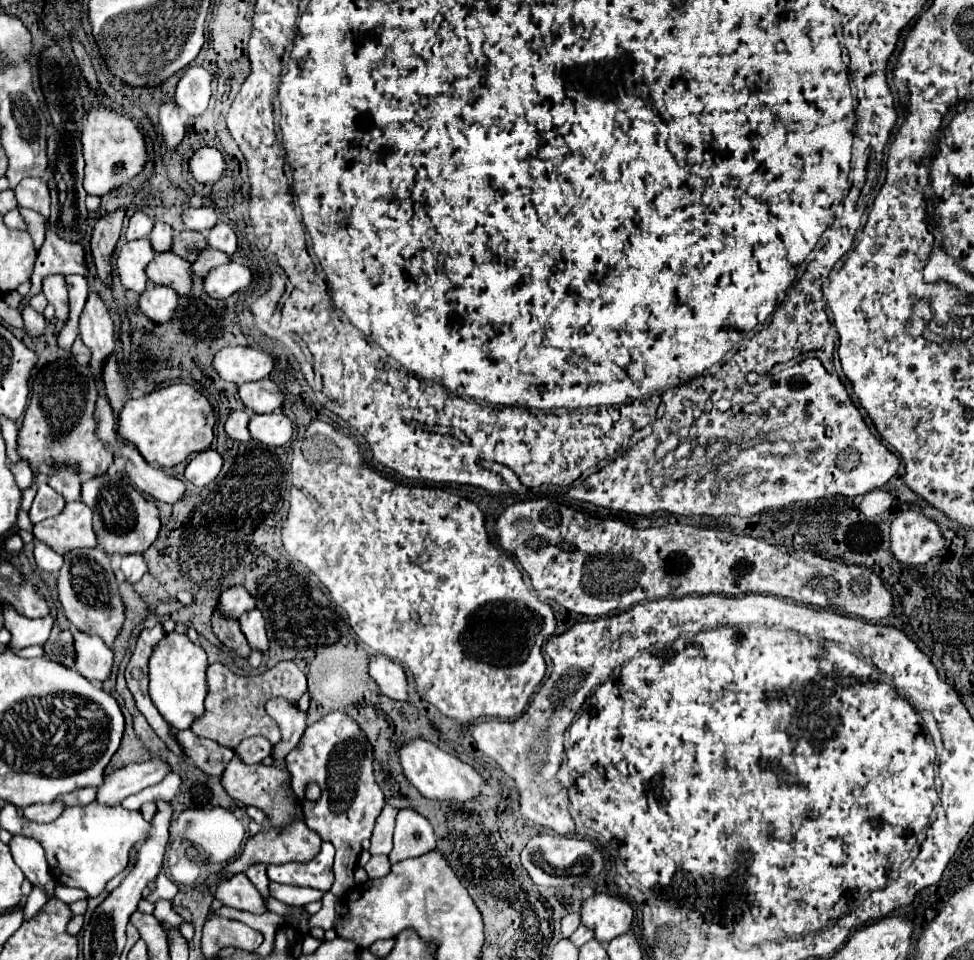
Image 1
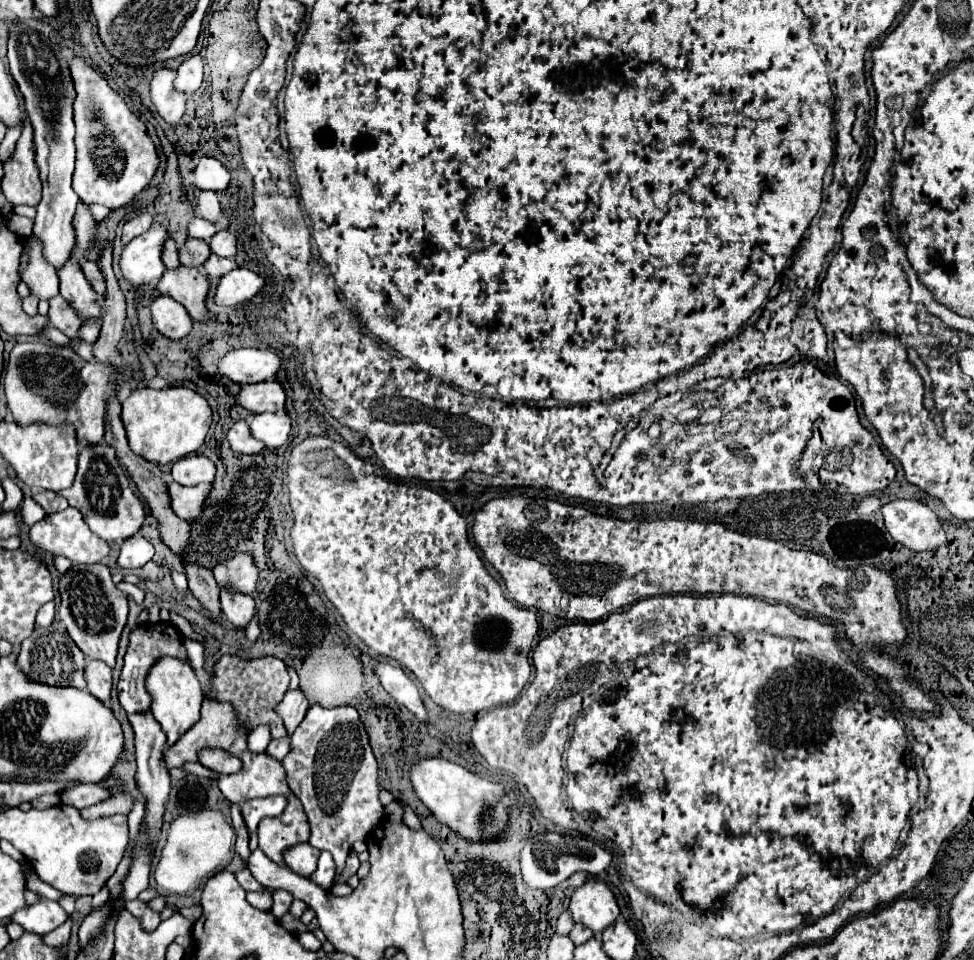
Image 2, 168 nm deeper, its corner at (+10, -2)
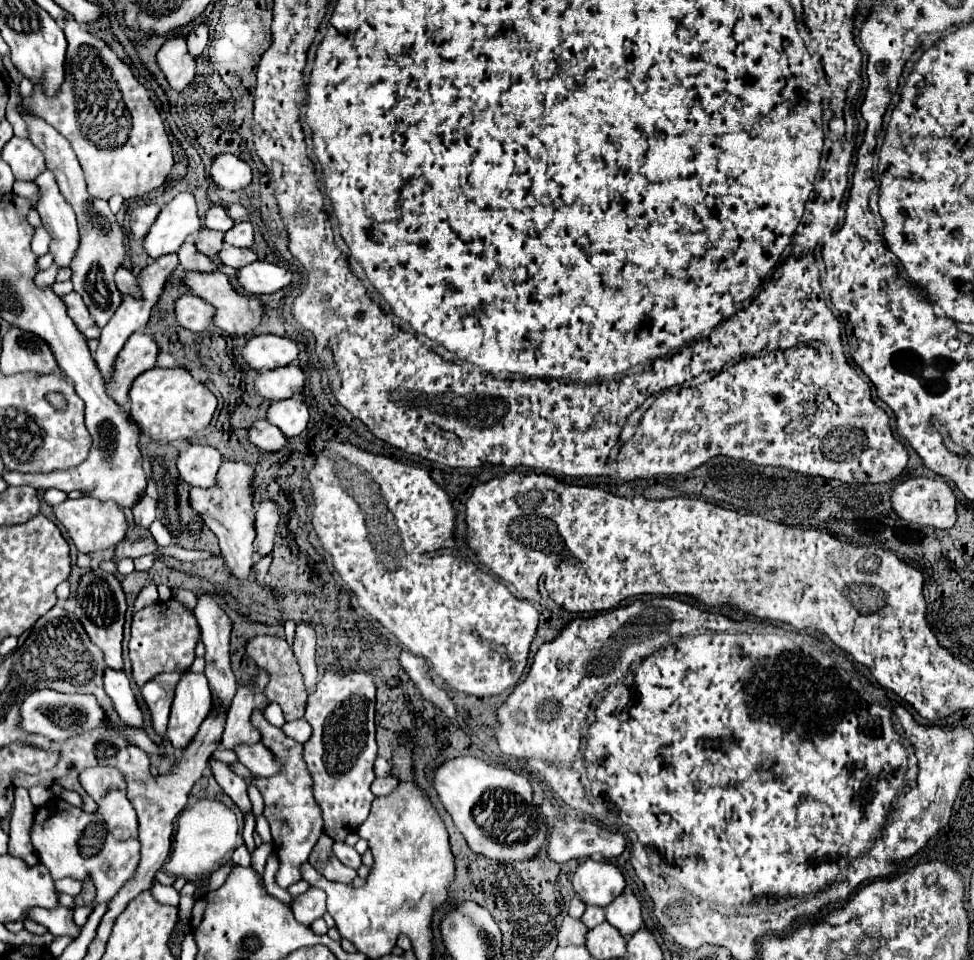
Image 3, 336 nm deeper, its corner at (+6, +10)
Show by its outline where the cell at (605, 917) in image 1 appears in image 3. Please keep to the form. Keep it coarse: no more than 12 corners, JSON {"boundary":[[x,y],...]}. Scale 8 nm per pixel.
{"boundary":[[582,862],[572,884],[586,906],[606,908],[626,886],[614,864]]}

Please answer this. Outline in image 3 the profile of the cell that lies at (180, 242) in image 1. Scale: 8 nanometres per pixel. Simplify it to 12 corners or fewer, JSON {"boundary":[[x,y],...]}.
{"boundary":[[202,228],[194,236],[196,248],[216,258],[222,248],[222,232]]}

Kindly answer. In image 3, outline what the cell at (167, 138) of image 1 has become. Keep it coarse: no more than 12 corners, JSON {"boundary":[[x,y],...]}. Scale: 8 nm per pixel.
{"boundary":[[182,36],[158,52],[158,66],[174,92],[196,76]]}

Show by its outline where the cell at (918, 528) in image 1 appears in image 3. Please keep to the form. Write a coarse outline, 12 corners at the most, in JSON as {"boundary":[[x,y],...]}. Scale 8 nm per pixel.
{"boundary":[[904,480],[892,490],[902,520],[940,528],[956,522],[948,484]]}

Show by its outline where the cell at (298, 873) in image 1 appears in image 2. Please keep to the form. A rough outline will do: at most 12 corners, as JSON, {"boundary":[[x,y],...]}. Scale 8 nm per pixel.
{"boundary":[[322,852],[310,880],[328,890],[336,876],[336,862]]}

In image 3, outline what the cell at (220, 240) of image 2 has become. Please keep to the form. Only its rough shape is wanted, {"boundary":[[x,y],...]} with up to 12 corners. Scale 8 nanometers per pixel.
{"boundary":[[236,222],[224,242],[250,248],[254,230],[250,222]]}

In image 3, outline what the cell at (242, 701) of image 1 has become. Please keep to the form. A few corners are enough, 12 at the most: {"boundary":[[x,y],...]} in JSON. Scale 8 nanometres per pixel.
{"boundary":[[254,636],[246,656],[268,674],[264,696],[300,720],[306,690],[284,638]]}

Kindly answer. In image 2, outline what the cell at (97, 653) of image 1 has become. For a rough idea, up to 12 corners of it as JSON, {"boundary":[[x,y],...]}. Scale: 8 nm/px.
{"boundary":[[86,662],[88,692],[110,702],[112,670]]}

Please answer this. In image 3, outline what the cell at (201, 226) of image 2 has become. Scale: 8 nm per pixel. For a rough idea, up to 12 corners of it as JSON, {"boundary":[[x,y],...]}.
{"boundary":[[222,206],[206,210],[204,226],[228,232],[234,222]]}

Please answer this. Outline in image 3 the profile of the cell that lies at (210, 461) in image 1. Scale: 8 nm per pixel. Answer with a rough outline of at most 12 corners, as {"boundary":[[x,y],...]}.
{"boundary":[[190,444],[176,460],[182,480],[210,488],[220,464],[220,452]]}

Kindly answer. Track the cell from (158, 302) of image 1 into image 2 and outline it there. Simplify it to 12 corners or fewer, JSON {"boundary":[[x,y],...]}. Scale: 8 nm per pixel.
{"boundary":[[154,300],[154,326],[172,340],[188,336],[192,318],[180,302]]}

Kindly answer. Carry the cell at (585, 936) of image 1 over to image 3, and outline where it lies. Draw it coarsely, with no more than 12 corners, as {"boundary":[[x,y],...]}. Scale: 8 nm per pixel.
{"boundary":[[588,906],[582,924],[594,928],[604,922],[604,908]]}

